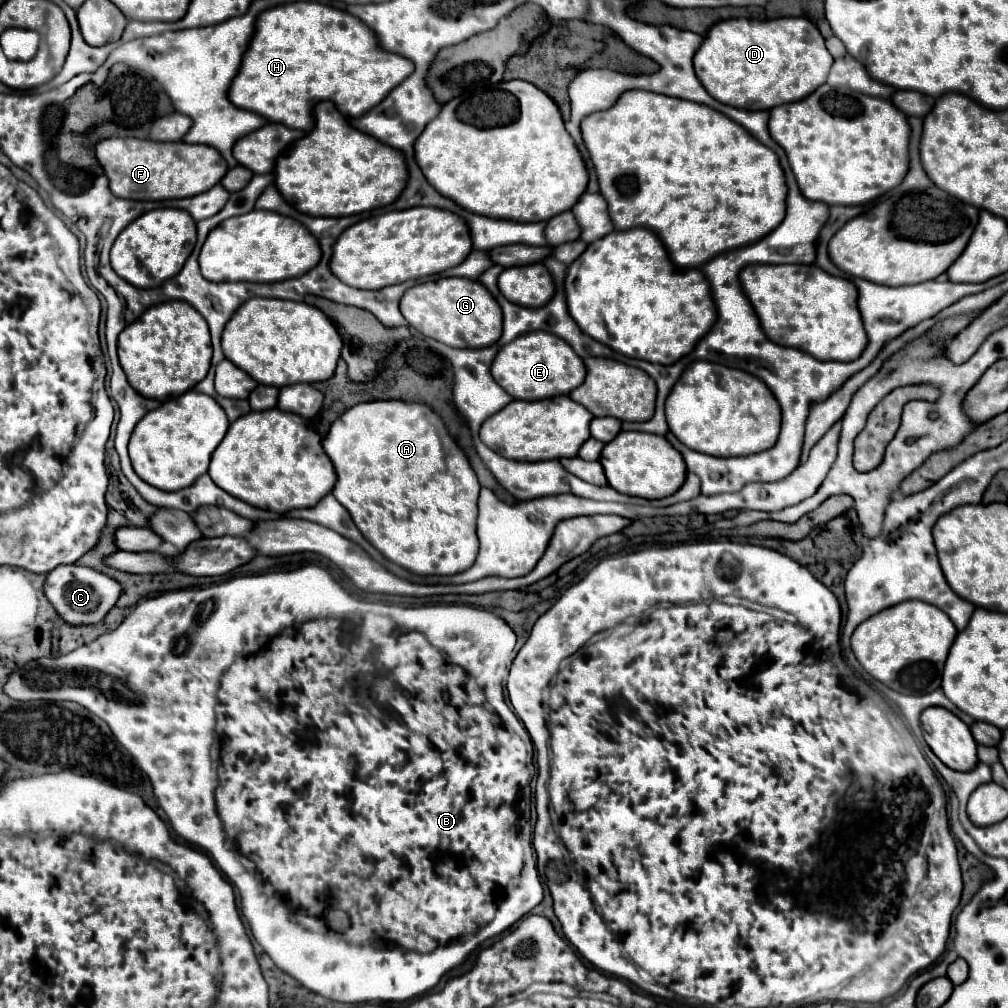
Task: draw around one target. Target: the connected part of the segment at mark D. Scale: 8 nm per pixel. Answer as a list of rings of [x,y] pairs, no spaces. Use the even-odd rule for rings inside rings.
[[[806,17],[720,21],[694,55],[694,69],[704,89],[716,101],[738,109],[772,109],[800,101],[826,83],[832,63],[824,37]]]

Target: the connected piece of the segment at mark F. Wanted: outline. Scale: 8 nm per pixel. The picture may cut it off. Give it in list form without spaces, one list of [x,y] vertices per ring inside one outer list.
[[[112,137],[96,143],[96,159],[110,179],[110,191],[116,197],[136,201],[192,197],[220,183],[220,179],[228,171],[224,157],[216,149],[212,149],[210,145],[190,145],[184,141],[158,143],[150,139]]]

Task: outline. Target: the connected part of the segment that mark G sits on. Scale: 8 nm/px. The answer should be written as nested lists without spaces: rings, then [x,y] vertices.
[[[442,277],[410,287],[400,299],[400,311],[414,329],[448,347],[488,347],[502,335],[500,305],[482,283],[464,277]]]

